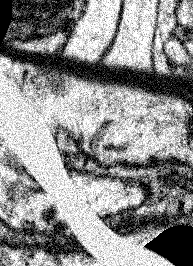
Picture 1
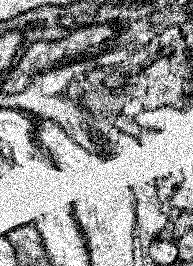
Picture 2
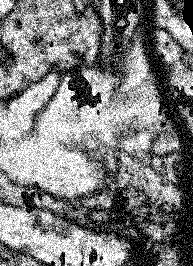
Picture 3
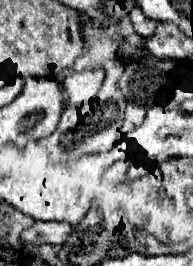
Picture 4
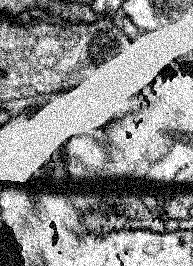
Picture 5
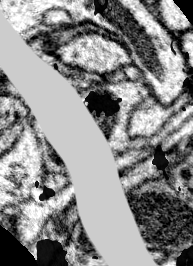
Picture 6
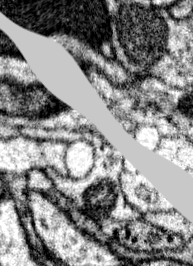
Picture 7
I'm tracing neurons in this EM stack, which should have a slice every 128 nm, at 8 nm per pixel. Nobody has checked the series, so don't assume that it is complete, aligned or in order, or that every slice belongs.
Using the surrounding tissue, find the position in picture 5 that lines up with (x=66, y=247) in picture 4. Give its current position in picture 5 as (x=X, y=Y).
(x=86, y=231)

